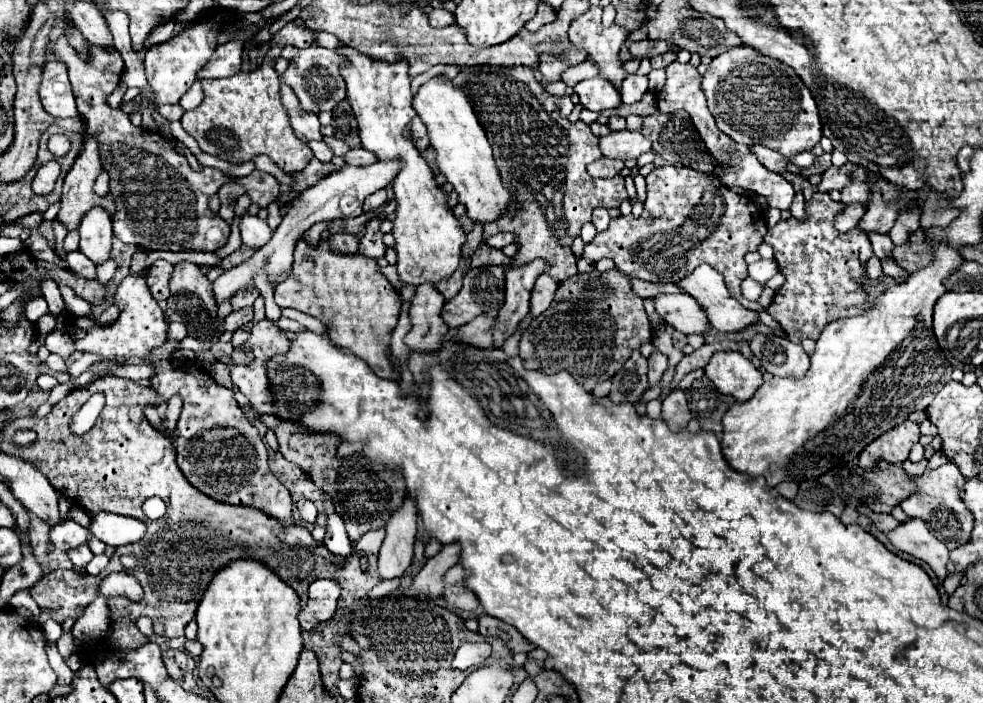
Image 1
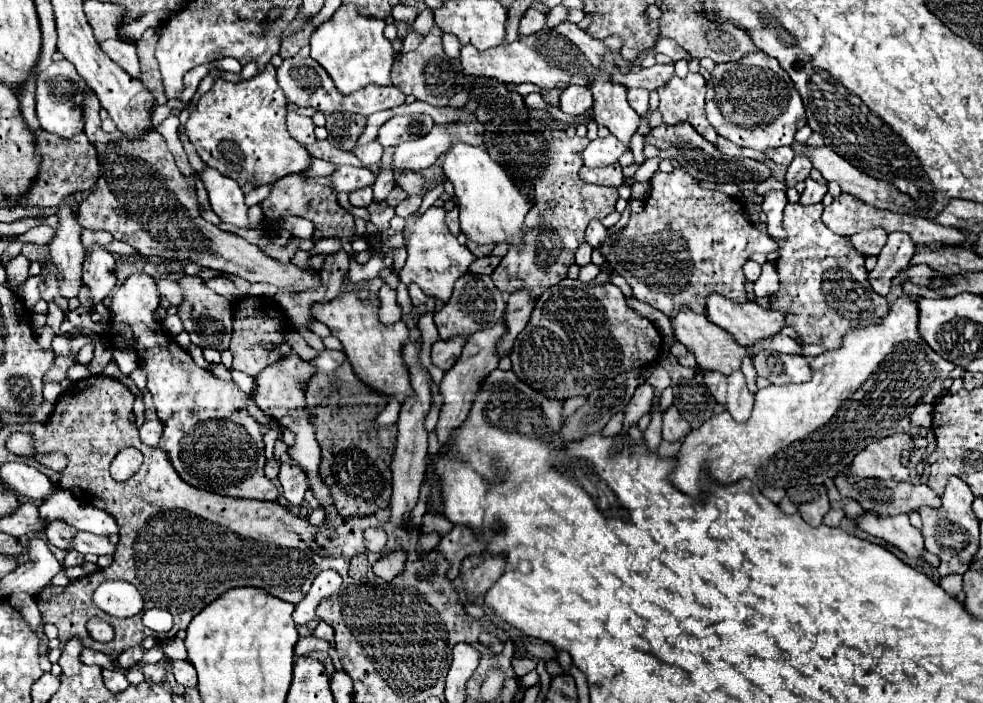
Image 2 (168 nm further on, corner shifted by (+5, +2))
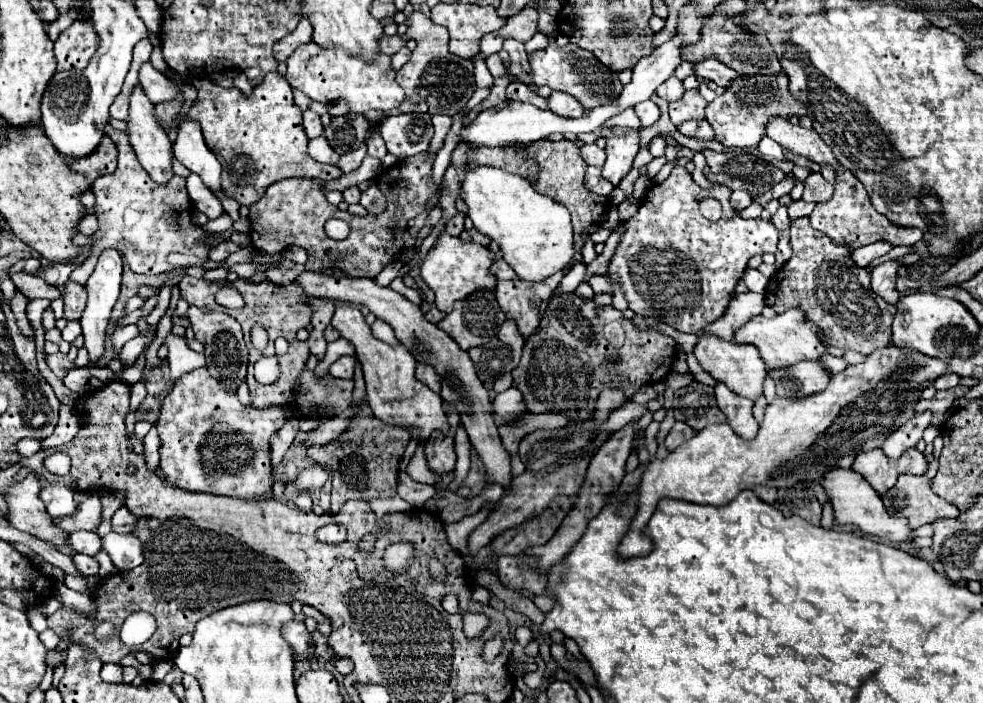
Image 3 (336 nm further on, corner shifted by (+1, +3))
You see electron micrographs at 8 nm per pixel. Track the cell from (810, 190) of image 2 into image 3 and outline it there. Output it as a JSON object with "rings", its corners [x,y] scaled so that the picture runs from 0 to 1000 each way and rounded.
{"rings":[[[817,283],[807,286],[807,289],[803,292],[803,309],[805,309],[805,312],[811,312],[811,309],[817,309],[817,306],[823,306],[823,303],[827,300],[827,294],[829,294],[829,289],[821,289],[821,286],[817,286]]]}

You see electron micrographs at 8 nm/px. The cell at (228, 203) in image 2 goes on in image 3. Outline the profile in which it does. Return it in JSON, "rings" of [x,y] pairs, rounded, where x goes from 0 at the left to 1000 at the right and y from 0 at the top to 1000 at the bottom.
{"rings":[[[184,166],[182,178],[182,192],[180,201],[176,203],[176,220],[196,246],[200,246],[207,260],[221,277],[227,275],[229,269],[225,266],[225,232],[221,229],[219,218],[209,206],[204,183],[198,172]]]}

